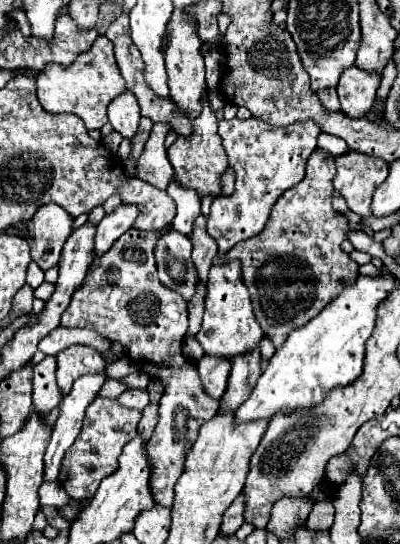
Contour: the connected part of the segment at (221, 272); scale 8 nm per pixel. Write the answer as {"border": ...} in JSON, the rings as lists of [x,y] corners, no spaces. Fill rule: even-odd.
{"border":[[[230,261],[222,267],[212,267],[208,273],[208,295],[206,295],[206,311],[200,331],[196,333],[196,339],[200,341],[202,349],[210,357],[222,357],[222,359],[234,359],[238,355],[244,355],[260,345],[264,339],[264,331],[258,325],[252,303],[246,285],[242,283],[242,271],[238,261]]]}

